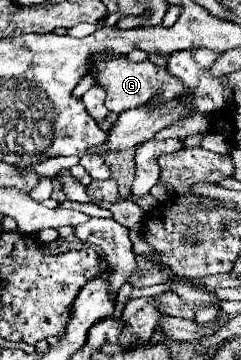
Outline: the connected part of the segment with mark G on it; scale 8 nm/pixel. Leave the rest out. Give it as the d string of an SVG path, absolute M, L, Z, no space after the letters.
M117 58L117 60L109 60L109 62L95 62L91 74L95 74L97 84L101 88L105 88L107 98L105 98L105 106L109 112L123 112L129 108L141 108L145 104L149 104L151 100L183 100L185 92L183 92L183 84L171 76L167 72L167 68L159 68L153 62L141 62L141 64L133 64L127 58Z

